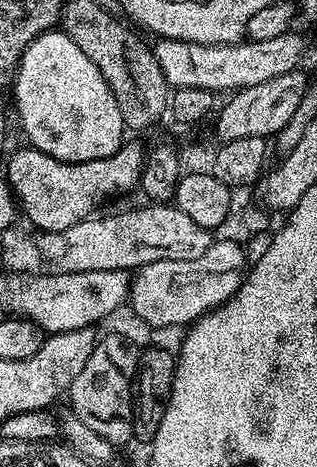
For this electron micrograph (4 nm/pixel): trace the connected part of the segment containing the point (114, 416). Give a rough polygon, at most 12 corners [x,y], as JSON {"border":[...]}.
{"border":[[97,341],[69,411],[116,446],[134,440],[139,349]]}

